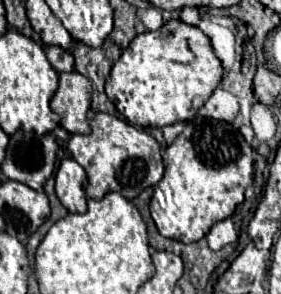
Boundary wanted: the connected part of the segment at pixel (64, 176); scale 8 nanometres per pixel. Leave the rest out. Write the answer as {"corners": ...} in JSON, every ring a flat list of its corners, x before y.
{"corners":[[62,160,56,172,56,196,68,212,86,212,86,172,72,160]]}

